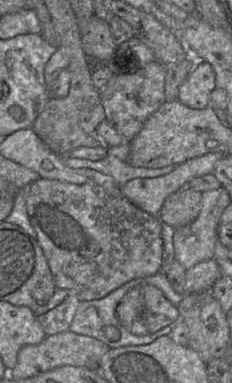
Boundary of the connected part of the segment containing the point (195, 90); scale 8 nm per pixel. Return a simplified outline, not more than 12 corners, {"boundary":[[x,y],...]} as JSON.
{"boundary":[[196,60],[178,100],[193,109],[210,106],[215,72]]}

